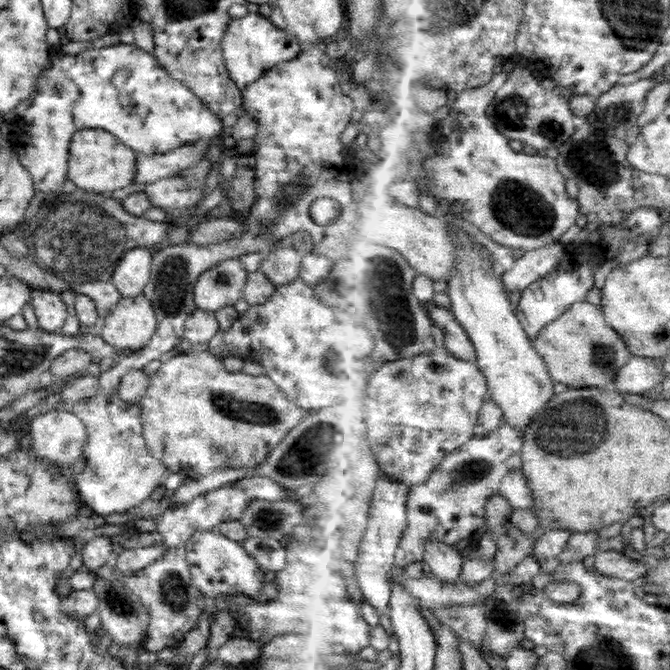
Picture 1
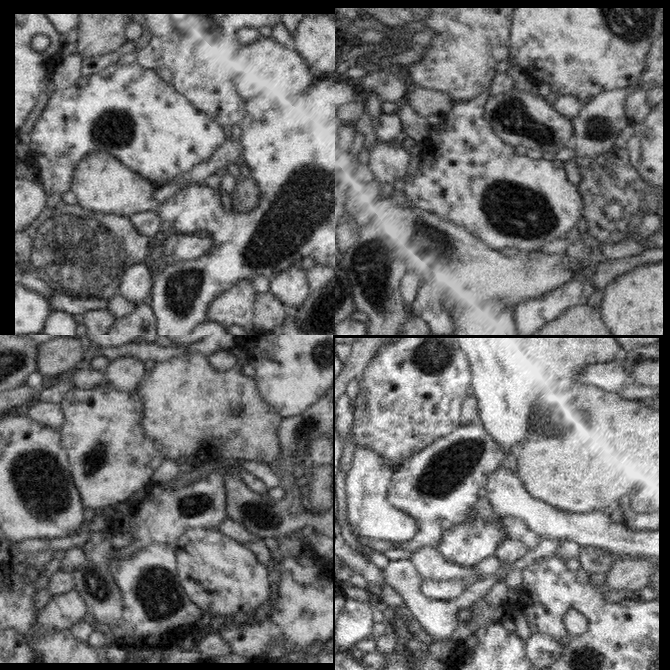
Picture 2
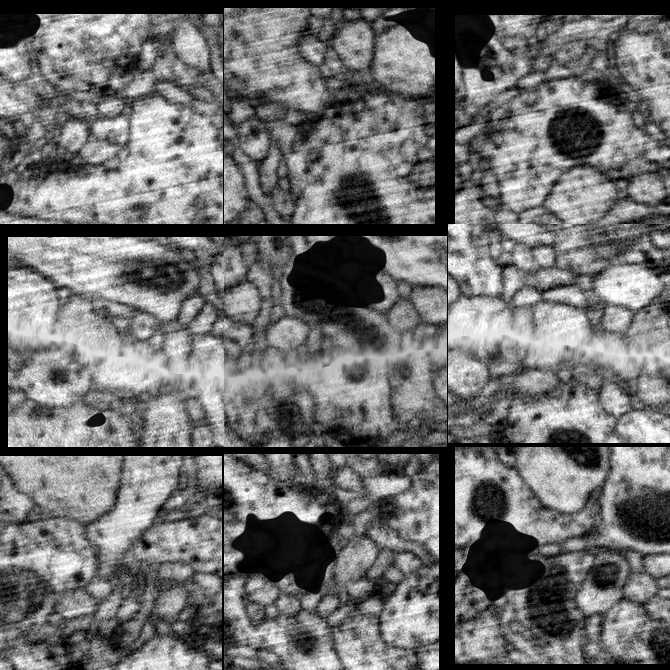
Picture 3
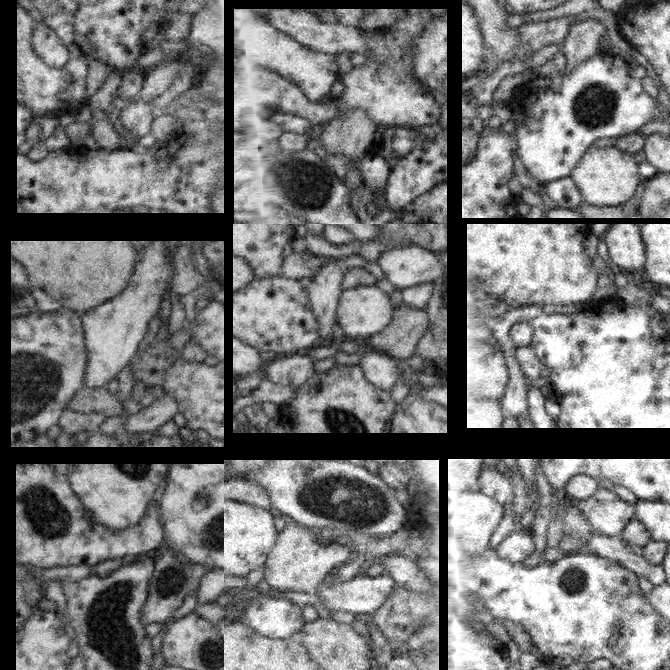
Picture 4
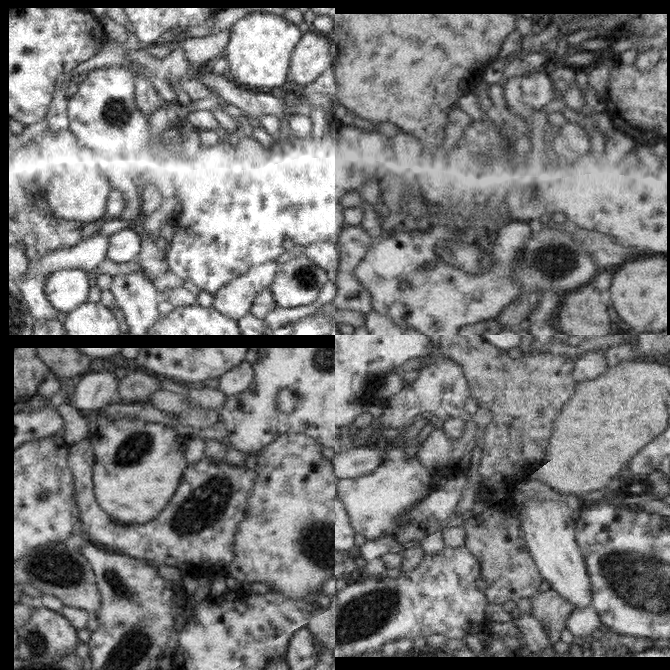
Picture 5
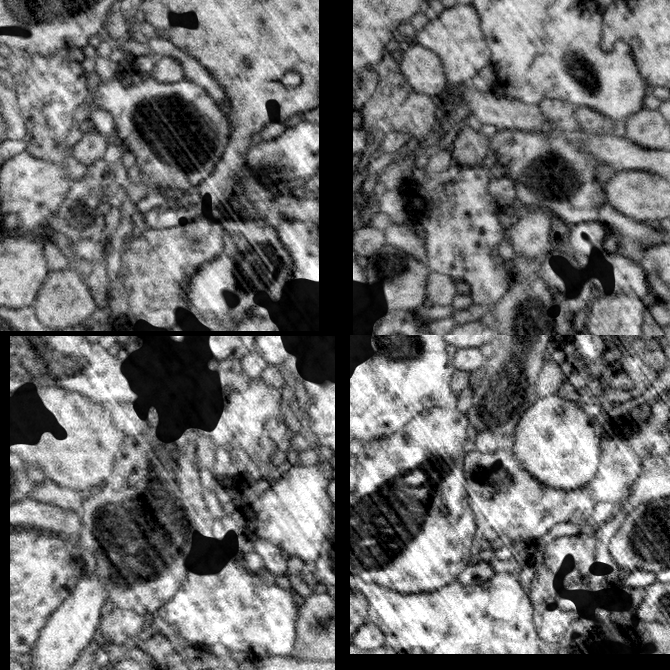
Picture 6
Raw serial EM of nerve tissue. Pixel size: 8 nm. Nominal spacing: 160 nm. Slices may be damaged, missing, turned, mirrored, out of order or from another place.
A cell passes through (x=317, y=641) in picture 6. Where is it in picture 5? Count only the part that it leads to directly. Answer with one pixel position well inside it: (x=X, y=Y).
(x=326, y=622)

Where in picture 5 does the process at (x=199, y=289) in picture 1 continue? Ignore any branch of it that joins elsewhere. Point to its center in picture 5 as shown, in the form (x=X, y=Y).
(x=232, y=300)

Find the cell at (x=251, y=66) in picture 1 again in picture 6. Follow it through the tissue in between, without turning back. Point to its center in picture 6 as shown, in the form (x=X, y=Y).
(x=457, y=37)

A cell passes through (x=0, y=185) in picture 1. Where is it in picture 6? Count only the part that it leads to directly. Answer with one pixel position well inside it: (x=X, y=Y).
(x=648, y=129)

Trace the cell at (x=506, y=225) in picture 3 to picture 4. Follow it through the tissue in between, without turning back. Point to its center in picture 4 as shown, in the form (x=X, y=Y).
(x=361, y=225)

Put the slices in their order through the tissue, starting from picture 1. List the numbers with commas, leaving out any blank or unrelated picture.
1, 2, 3, 4, 5, 6

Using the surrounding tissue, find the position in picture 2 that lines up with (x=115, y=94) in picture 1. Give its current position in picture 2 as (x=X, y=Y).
(x=123, y=112)

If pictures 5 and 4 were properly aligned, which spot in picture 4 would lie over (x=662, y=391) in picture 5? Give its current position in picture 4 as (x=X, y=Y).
(x=224, y=653)

